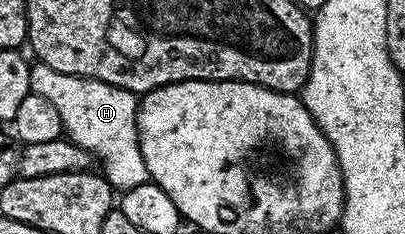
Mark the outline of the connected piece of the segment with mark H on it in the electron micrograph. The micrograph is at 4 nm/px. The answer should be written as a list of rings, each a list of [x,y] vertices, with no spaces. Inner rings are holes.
[[[35,62],[30,68],[30,90],[40,97],[48,97],[60,112],[62,130],[72,142],[89,151],[95,160],[102,159],[101,170],[110,186],[125,193],[136,185],[151,182],[148,165],[140,153],[138,140],[139,96],[102,83],[98,79],[81,79],[78,75],[56,73],[48,65]]]

